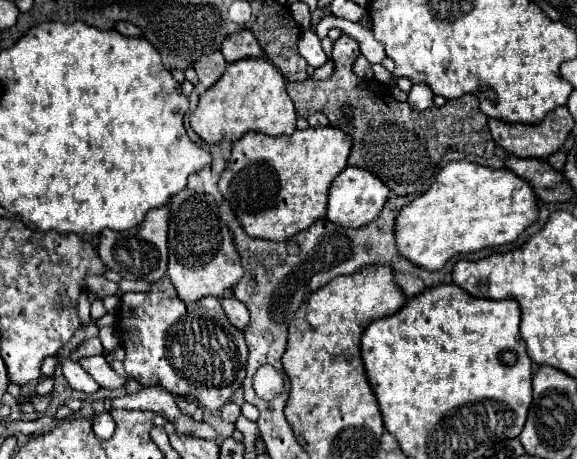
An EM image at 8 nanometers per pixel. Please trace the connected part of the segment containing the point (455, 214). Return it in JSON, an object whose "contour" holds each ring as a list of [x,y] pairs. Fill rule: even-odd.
{"contour":[[[458,160],[448,162],[428,192],[402,208],[396,218],[396,244],[410,262],[426,270],[440,270],[456,254],[516,242],[536,220],[538,204],[528,180],[508,168],[496,170]]]}

